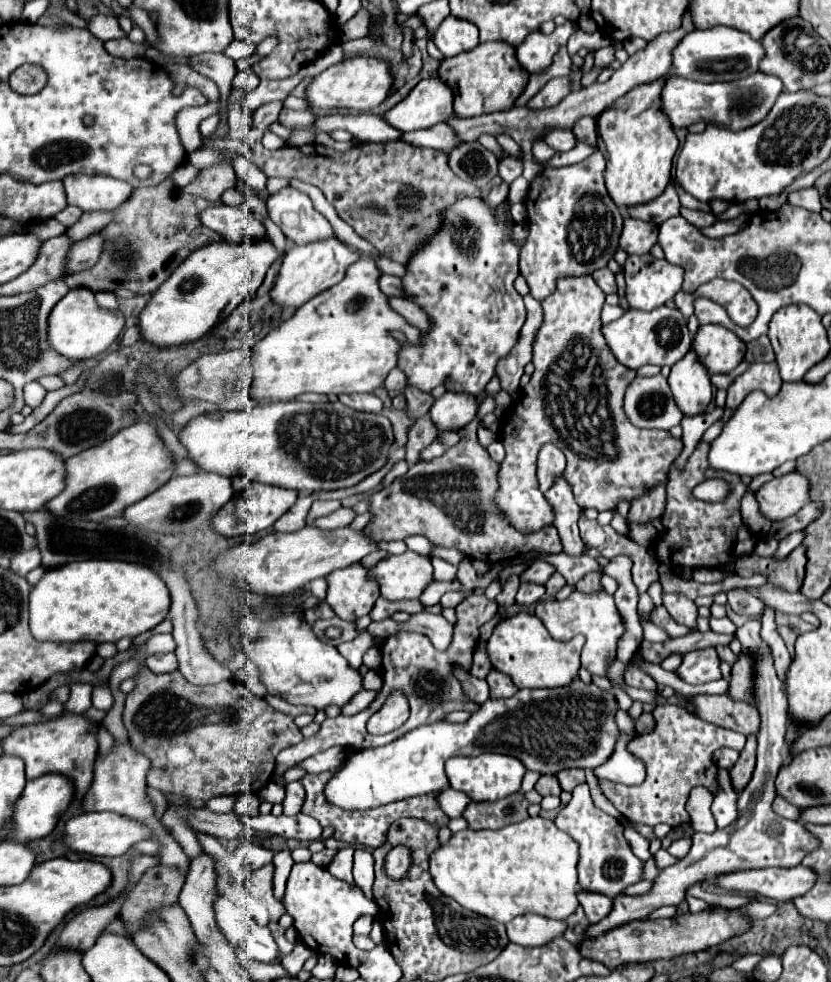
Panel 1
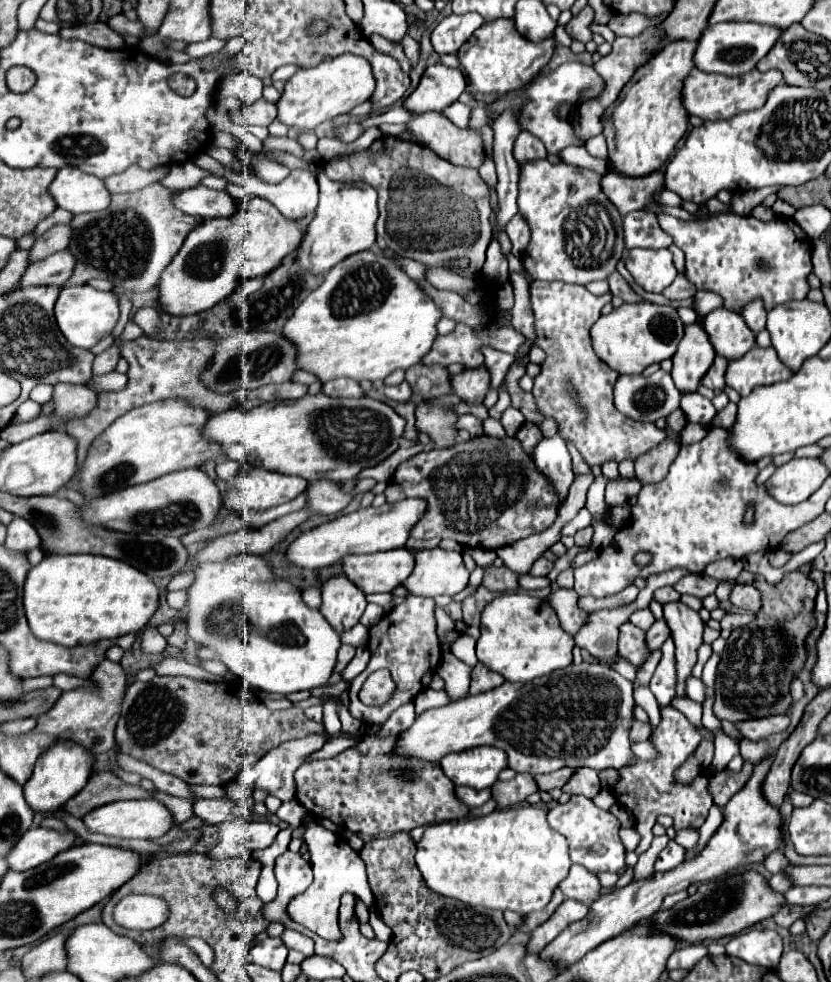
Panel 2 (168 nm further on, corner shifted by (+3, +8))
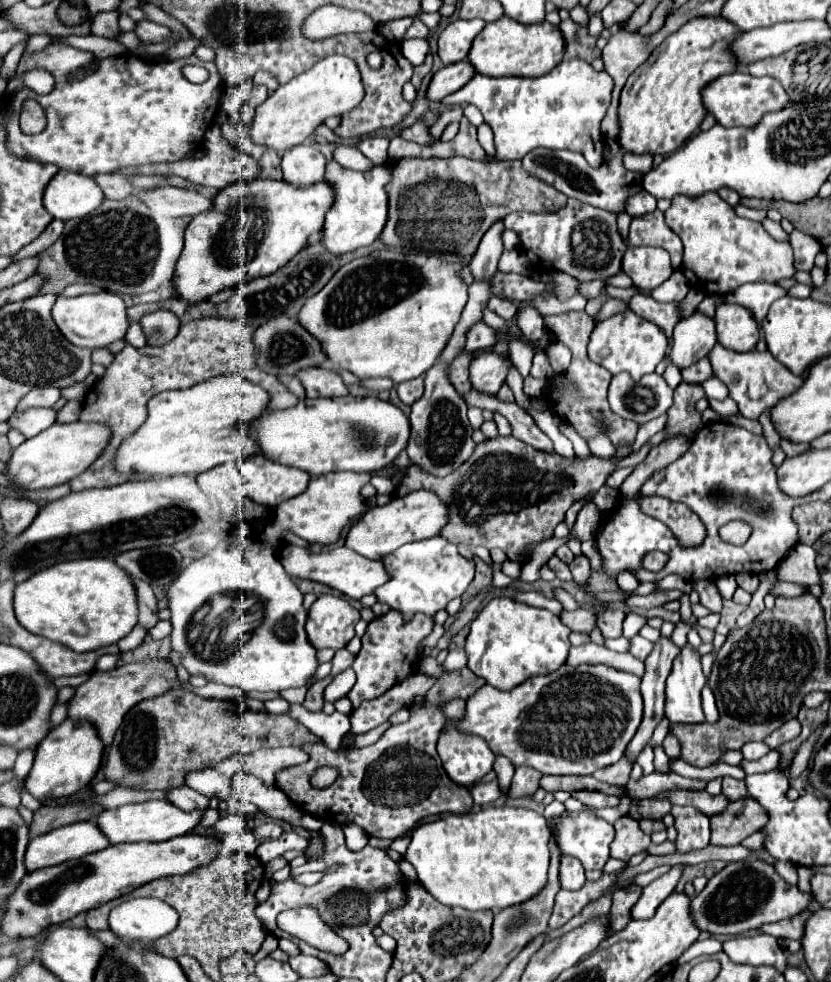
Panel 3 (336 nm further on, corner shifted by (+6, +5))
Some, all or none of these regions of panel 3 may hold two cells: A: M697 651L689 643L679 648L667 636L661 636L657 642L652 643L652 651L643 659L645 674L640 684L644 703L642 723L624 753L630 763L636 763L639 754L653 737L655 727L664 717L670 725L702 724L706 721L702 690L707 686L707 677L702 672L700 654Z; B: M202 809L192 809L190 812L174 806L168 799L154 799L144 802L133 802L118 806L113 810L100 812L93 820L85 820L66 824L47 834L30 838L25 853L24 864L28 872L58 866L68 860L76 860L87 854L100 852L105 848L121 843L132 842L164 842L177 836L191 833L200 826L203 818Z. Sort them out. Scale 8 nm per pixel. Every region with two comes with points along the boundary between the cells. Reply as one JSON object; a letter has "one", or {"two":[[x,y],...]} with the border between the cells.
{"A":{"two":[[681,648],[674,657],[671,669],[666,676],[664,716]]},"B":{"two":[[96,819],[98,827],[112,844]]}}

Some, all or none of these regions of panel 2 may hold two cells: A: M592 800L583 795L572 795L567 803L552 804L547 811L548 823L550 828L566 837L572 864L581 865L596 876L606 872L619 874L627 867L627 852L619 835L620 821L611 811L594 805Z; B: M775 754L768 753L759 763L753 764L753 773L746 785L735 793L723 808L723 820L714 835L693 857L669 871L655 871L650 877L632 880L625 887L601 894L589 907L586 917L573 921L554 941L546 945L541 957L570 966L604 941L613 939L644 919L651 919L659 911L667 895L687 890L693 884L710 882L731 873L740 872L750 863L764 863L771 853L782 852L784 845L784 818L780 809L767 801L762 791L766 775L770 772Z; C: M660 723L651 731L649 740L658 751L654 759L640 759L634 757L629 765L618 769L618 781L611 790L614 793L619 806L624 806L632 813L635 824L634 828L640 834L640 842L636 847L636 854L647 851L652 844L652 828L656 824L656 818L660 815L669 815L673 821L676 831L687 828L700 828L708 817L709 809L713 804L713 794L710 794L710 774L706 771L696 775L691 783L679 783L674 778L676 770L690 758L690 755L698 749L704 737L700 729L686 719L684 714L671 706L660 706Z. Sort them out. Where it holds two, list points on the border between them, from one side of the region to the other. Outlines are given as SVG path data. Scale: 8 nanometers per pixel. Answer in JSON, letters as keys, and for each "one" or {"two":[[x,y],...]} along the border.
{"A":"one","B":"one","C":"one"}

